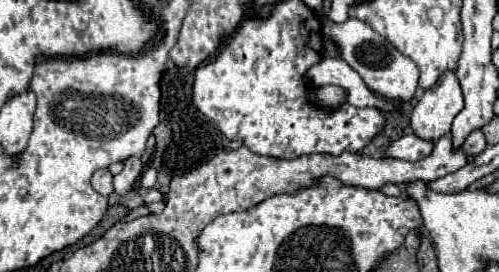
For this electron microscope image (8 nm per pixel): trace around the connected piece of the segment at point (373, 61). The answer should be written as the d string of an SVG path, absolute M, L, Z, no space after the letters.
M328 17L322 21L322 33L326 39L338 45L342 59L356 69L370 91L396 99L396 101L410 101L418 89L418 67L412 59L402 55L394 45L390 45L384 37L380 37L370 25L362 23L360 19L346 19L344 23L332 23Z

